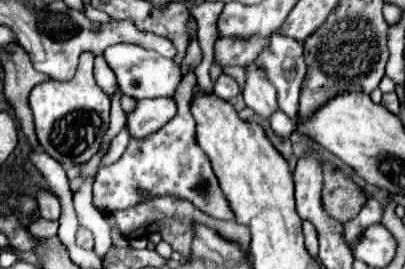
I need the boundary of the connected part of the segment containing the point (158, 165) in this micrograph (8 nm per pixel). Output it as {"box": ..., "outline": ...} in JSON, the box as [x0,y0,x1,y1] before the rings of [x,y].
{"box":[92,18,232,220],"outline":[[[192,18],[190,24],[190,36],[186,56],[182,60],[182,68],[188,68],[188,74],[180,82],[180,88],[176,90],[176,104],[178,104],[178,114],[164,126],[160,132],[148,136],[148,140],[130,140],[124,156],[108,166],[102,168],[94,180],[92,186],[92,204],[96,206],[98,212],[104,216],[110,216],[112,212],[132,208],[140,202],[144,202],[148,196],[176,196],[190,200],[198,210],[204,214],[210,214],[220,220],[232,220],[232,210],[228,208],[228,202],[224,200],[224,194],[220,192],[218,180],[212,172],[208,156],[202,152],[202,148],[196,142],[196,124],[190,112],[190,102],[196,86],[196,66],[202,62],[202,50],[198,44],[196,36],[196,20]]]}

